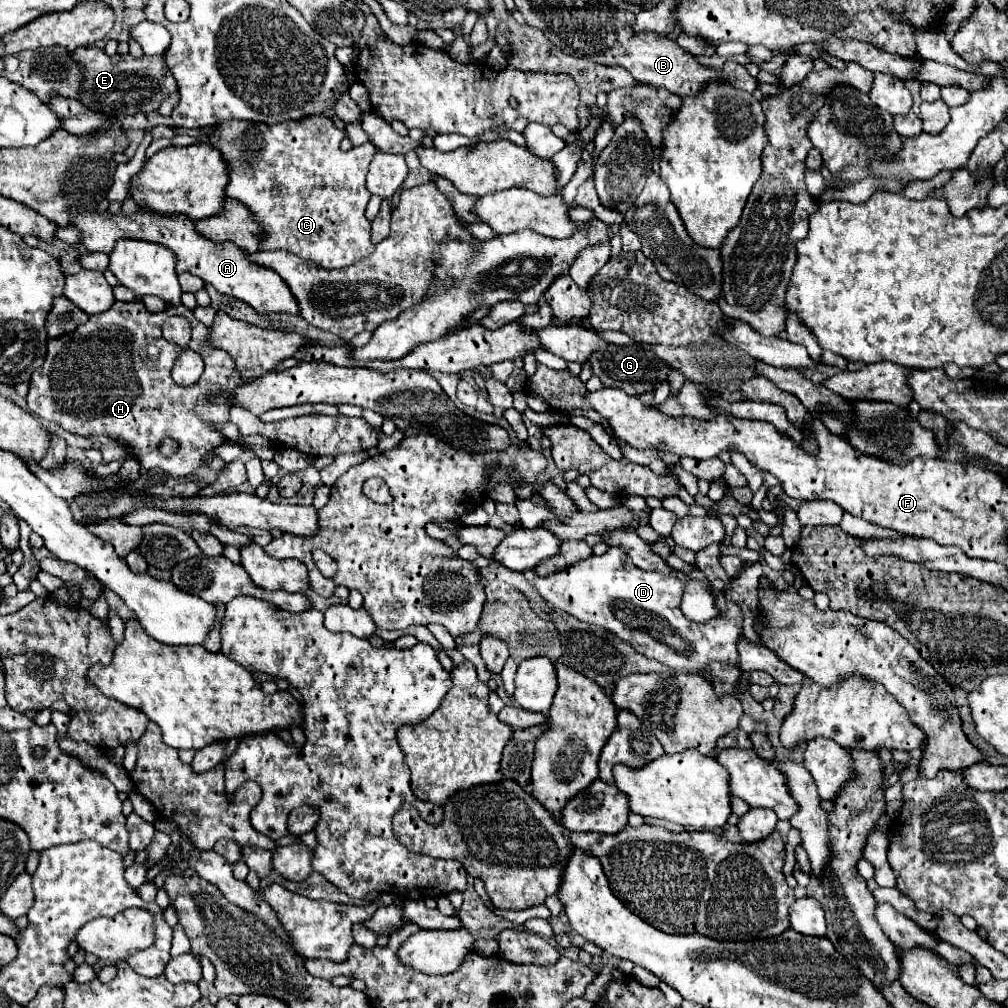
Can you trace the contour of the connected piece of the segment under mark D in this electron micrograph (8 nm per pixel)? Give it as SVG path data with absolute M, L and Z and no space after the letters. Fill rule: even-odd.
M610 547L600 557L590 555L588 559L576 561L552 577L534 577L530 583L552 607L562 609L580 621L612 631L630 643L640 655L656 659L672 671L694 673L710 661L738 665L736 641L742 633L740 607L726 601L724 593L714 593L720 617L708 623L688 621L680 611L680 595L684 585L668 573L642 571L620 547ZM596 599L602 599L602 603L596 603Z

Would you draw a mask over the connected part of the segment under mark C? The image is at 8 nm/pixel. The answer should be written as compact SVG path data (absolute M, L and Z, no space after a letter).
M326 115L282 121L274 125L230 119L222 121L214 133L202 135L204 143L210 143L222 151L224 161L230 167L230 183L226 187L226 195L244 203L256 215L256 221L266 229L262 251L286 249L324 269L348 267L374 251L374 245L370 243L372 227L364 217L364 211L372 197L366 189L366 173L376 147L372 143L366 143L350 149L348 153L342 153L342 139L344 131L338 129Z

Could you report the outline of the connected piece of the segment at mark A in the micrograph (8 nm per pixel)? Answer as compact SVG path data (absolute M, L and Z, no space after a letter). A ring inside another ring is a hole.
M86 211L86 213L70 213L70 223L80 231L80 243L88 251L102 251L112 253L114 243L118 239L142 239L160 243L174 251L178 257L178 273L192 273L200 277L204 283L210 283L216 287L218 293L236 297L244 303L248 303L258 313L292 313L298 315L298 303L292 297L288 285L276 275L276 271L254 265L248 261L248 253L236 247L234 243L212 243L204 239L204 235L198 235L196 225L186 215L148 215L148 211L134 211L132 215L126 215L118 211L116 215L108 215L108 211Z

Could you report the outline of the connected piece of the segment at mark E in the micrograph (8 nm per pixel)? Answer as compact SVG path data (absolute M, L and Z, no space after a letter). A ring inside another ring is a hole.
M80 47L74 53L80 67L84 67L84 83L80 85L80 103L92 111L100 111L104 115L136 115L136 113L152 113L158 105L174 91L178 91L176 79L170 75L164 57L140 57L134 59L130 53L108 57L98 47Z

